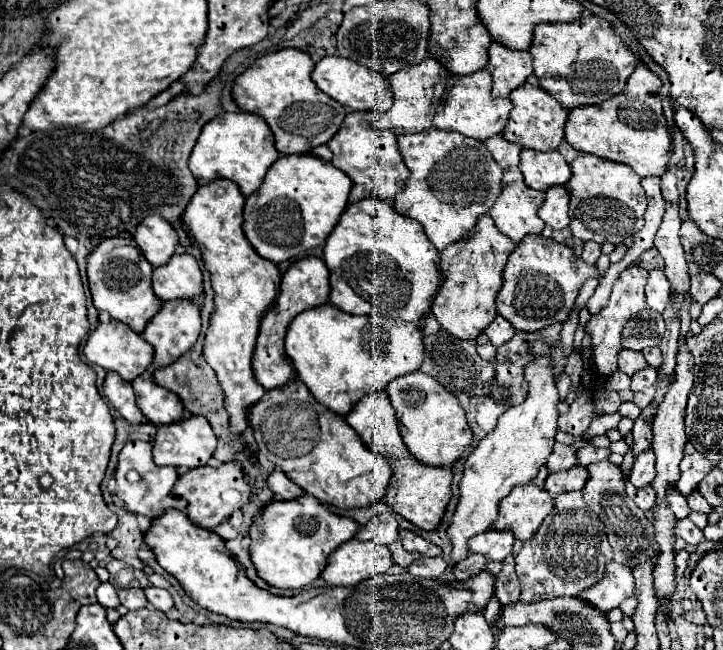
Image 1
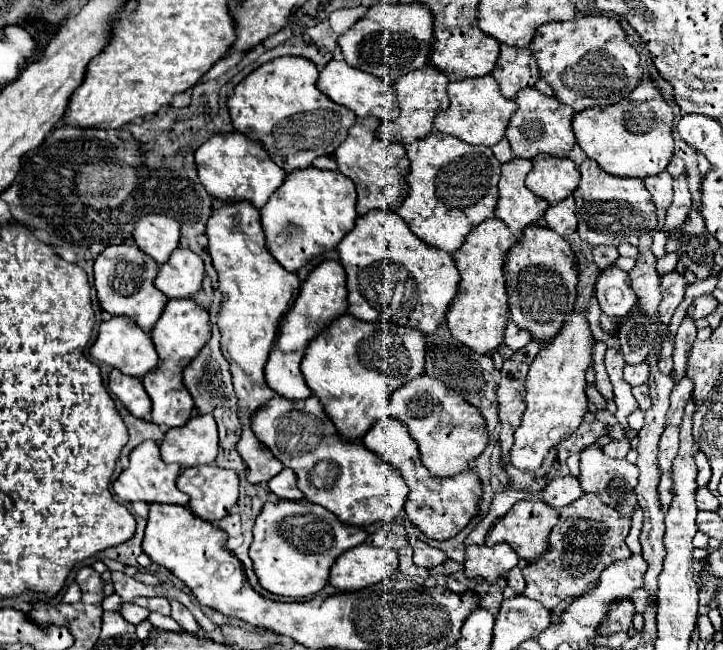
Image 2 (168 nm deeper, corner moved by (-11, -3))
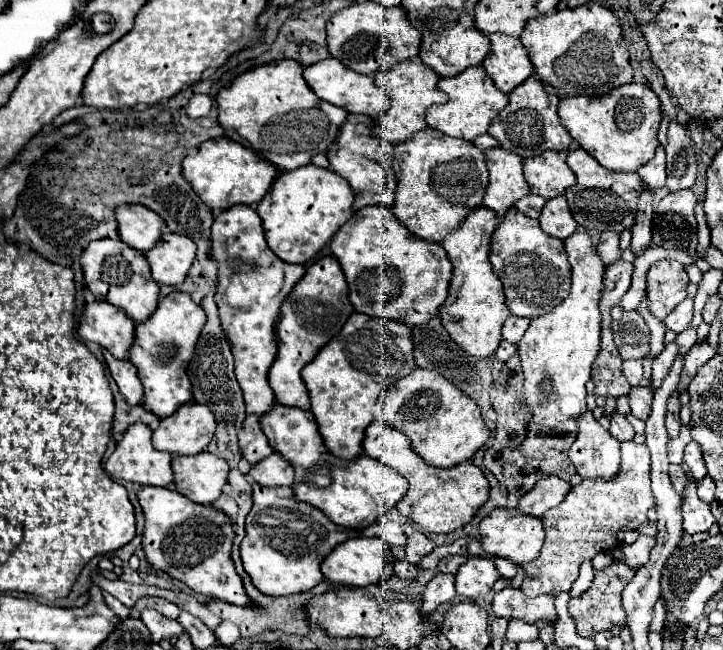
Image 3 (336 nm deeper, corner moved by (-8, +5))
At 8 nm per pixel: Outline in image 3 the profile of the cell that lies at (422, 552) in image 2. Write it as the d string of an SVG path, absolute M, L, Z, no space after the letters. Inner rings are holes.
M414 527L408 531L408 543L406 543L406 561L412 565L418 565L418 561L422 557L426 557L428 553L432 553L434 543L420 531L416 531Z

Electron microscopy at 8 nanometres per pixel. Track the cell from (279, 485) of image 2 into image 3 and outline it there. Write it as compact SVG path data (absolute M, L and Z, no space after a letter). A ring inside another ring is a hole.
M272 453L258 461L256 465L250 465L248 475L258 483L266 487L280 487L280 485L292 485L294 481L294 469L280 457L278 453Z

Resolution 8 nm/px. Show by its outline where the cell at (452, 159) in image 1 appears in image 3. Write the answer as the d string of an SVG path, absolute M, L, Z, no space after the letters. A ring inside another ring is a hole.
M432 127L394 147L394 171L400 183L392 213L412 235L432 243L440 243L472 209L482 205L488 185L484 151L472 147L472 141L448 137Z

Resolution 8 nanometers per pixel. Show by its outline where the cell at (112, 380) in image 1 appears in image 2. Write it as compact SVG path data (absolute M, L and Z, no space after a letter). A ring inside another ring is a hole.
M117 369L109 375L109 389L127 407L127 411L139 419L151 419L151 399L143 389L141 379L127 377Z

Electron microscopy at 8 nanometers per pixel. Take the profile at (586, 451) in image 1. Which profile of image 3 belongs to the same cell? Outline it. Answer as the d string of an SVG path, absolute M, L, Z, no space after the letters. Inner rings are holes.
M614 413L612 419L610 419L610 433L612 433L612 437L616 437L618 441L628 441L628 439L634 437L636 431L632 429L632 425L626 421L624 415Z

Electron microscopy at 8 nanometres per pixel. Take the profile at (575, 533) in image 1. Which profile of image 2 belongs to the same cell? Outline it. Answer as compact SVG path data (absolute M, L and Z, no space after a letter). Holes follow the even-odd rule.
M585 493L581 499L565 505L559 509L559 523L551 531L549 549L539 561L533 561L523 569L523 577L527 579L525 595L552 611L563 599L587 591L589 585L601 577L605 567L631 557L625 543L629 529L631 519L623 519L615 509L605 507L595 493Z

